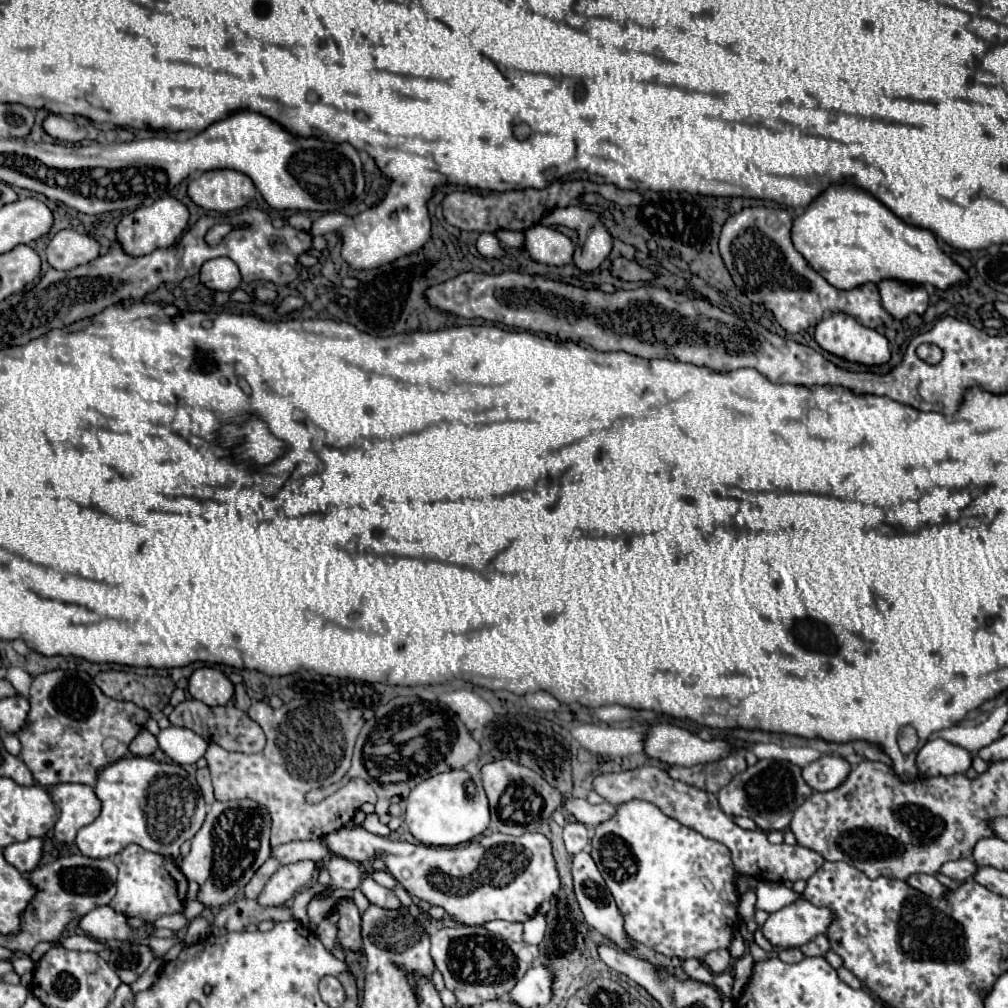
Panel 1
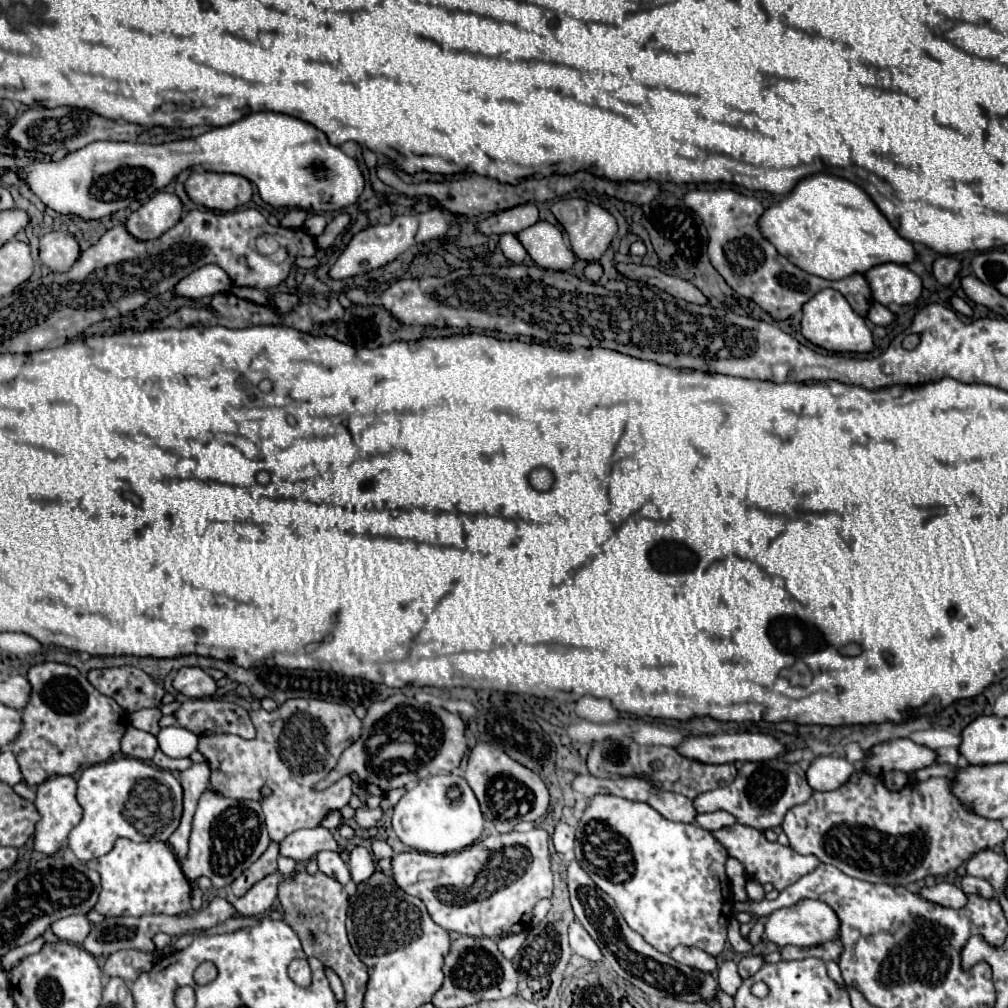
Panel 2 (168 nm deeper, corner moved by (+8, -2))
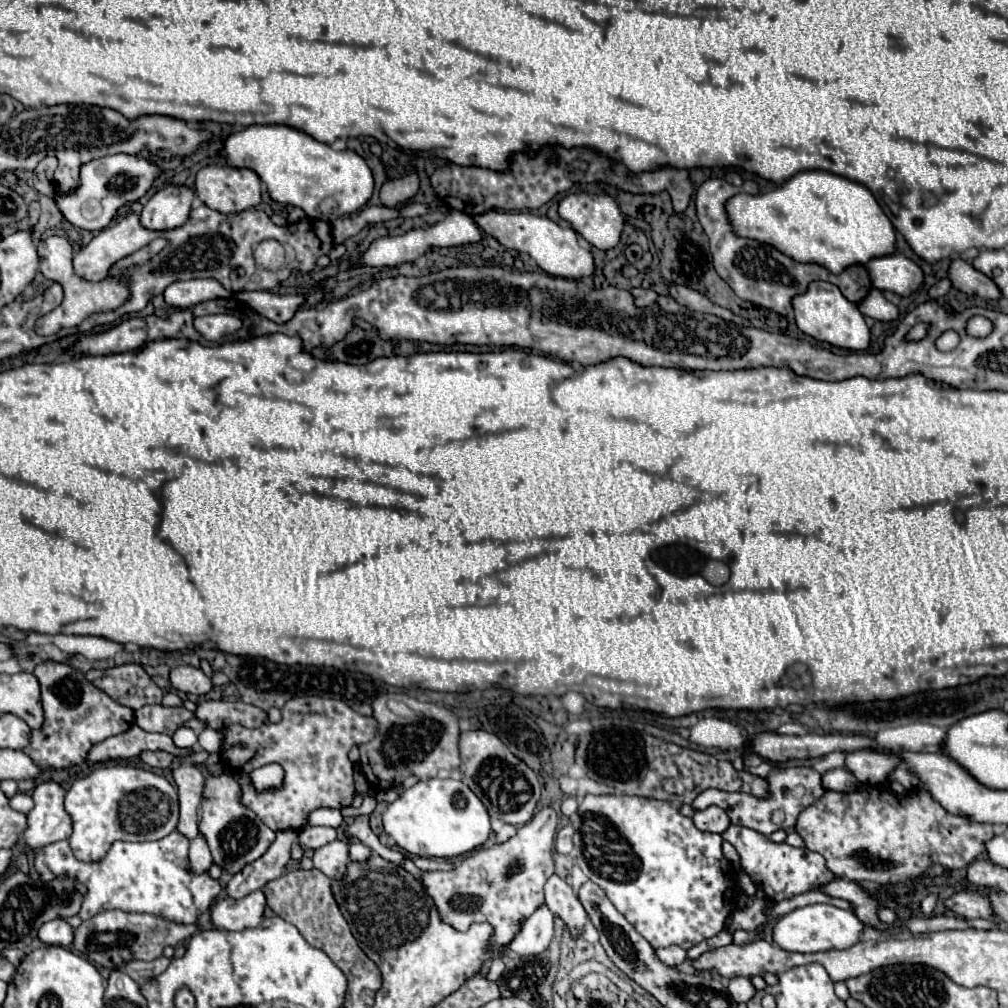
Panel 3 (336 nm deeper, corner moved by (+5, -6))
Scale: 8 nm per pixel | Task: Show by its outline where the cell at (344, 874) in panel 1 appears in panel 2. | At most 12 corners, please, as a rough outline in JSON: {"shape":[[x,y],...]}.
{"shape":[[320,851],[318,869],[342,885],[350,883],[348,865],[338,851]]}

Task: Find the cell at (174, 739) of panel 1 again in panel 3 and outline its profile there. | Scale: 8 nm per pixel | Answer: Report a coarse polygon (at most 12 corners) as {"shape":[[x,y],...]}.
{"shape":[[189,727],[173,733],[175,747],[189,749],[197,743],[197,735]]}

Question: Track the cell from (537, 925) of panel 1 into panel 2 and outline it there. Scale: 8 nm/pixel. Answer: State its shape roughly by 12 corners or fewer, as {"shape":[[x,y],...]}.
{"shape":[[526,931],[498,939],[500,953],[506,959],[518,953]]}

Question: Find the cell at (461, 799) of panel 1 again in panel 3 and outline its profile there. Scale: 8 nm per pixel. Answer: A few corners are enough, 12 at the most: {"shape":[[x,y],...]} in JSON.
{"shape":[[455,779],[419,781],[383,813],[419,857],[459,857],[491,833]]}

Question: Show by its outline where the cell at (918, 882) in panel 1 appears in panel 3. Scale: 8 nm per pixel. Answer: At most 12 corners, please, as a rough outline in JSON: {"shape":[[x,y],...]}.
{"shape":[[953,893],[945,907],[965,919],[995,917],[987,897]]}

